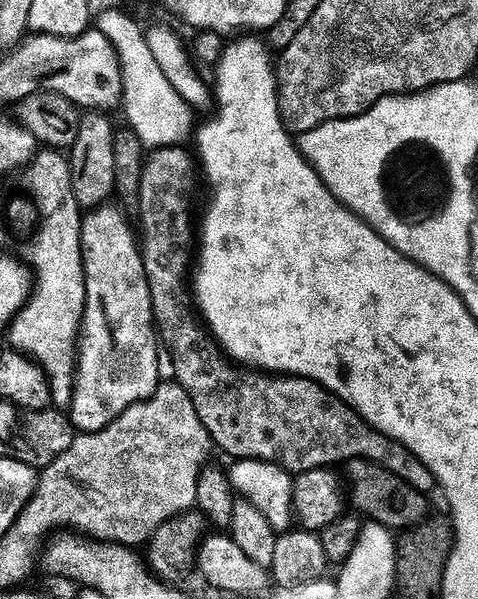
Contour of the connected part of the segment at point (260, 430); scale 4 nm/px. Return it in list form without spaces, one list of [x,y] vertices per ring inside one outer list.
[[[152,248],[148,260],[168,264],[168,268],[148,264],[144,269],[149,282],[154,324],[158,330],[160,327],[160,336],[172,355],[175,383],[188,395],[195,419],[200,419],[199,427],[217,449],[220,447],[229,452],[236,460],[266,460],[292,474],[336,466],[339,460],[368,460],[390,470],[411,488],[431,493],[431,488],[434,488],[432,472],[411,448],[403,448],[397,441],[371,428],[351,404],[333,396],[321,384],[301,376],[249,370],[229,362],[220,345],[198,319],[189,281],[188,284],[184,281],[190,276],[184,268],[184,256],[180,256],[176,248],[164,248],[164,252]]]

